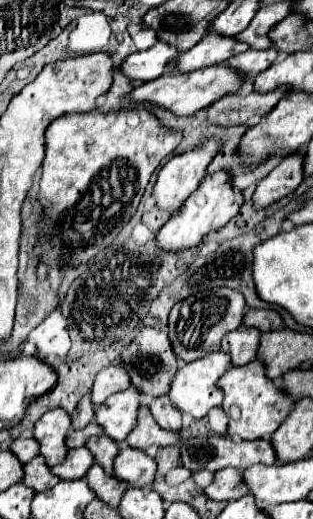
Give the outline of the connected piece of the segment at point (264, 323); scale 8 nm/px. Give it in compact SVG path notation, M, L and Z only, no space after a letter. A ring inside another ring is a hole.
M251 308L245 318L243 318L245 326L255 326L259 330L275 330L283 326L281 314L277 310L261 310L261 308Z

